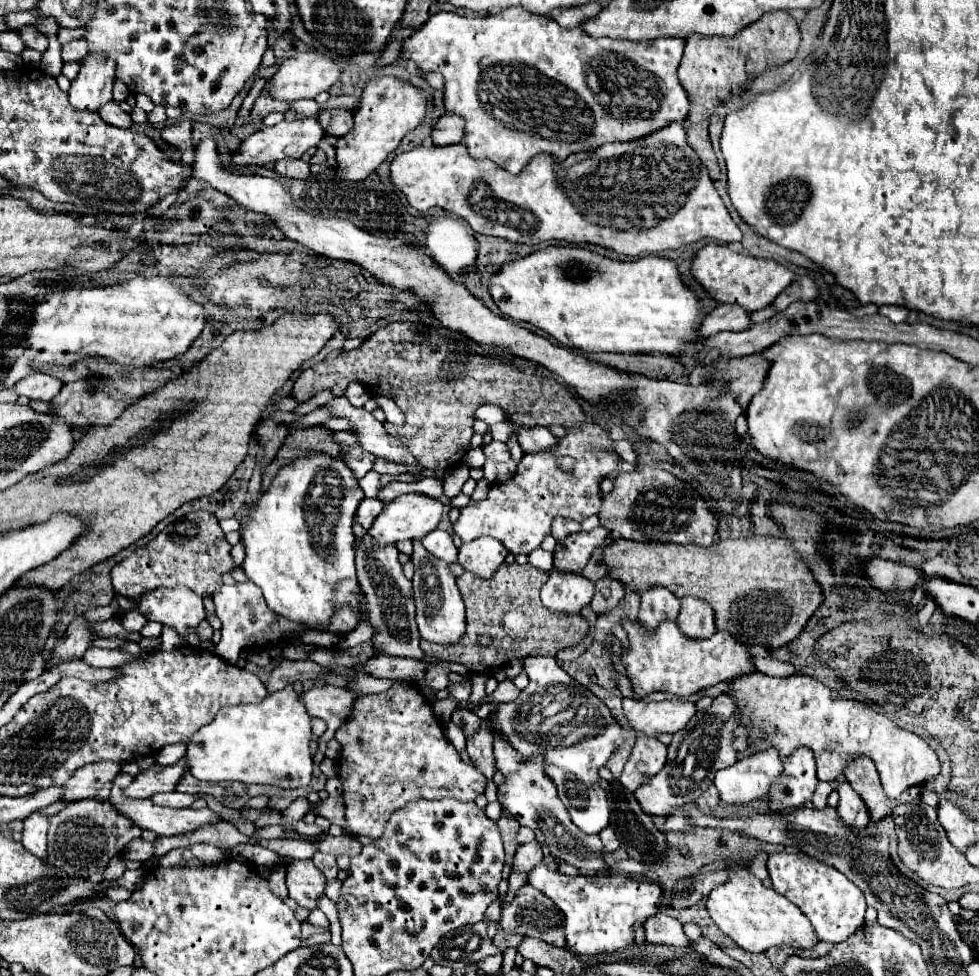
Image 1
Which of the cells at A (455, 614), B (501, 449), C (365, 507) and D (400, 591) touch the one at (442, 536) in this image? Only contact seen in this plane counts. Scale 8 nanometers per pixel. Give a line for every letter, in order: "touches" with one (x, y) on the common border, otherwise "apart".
A: touches (433, 554)
B: apart
C: apart
D: apart

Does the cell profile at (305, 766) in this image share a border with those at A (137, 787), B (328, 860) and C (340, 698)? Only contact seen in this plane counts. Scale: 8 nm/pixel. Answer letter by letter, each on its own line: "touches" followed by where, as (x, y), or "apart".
A: touches (187, 762)
B: apart
C: touches (304, 706)

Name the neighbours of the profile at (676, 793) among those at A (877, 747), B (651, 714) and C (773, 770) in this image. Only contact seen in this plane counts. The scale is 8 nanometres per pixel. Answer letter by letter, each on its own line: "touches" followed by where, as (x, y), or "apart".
A: touches (737, 705)
B: touches (686, 723)
C: touches (722, 768)

